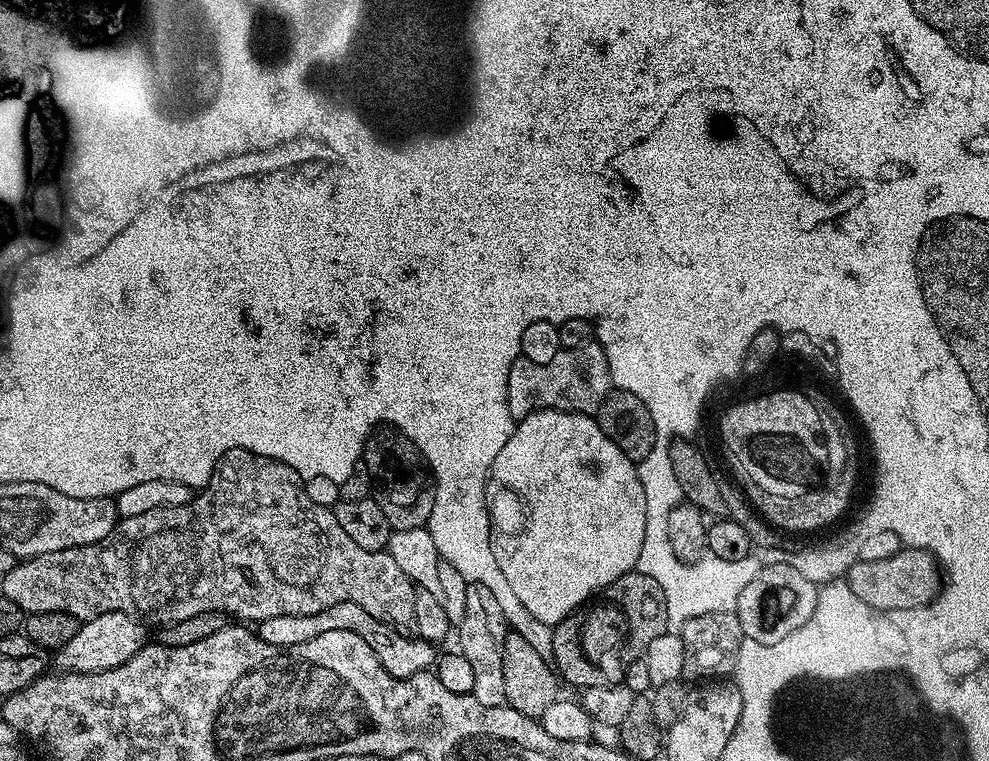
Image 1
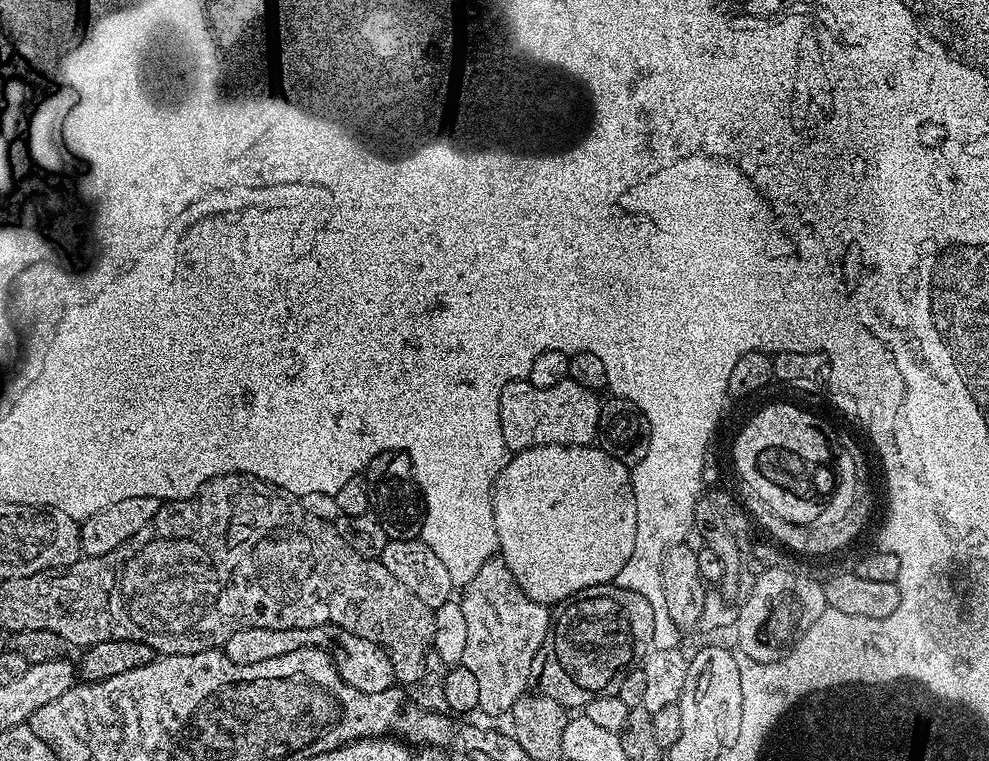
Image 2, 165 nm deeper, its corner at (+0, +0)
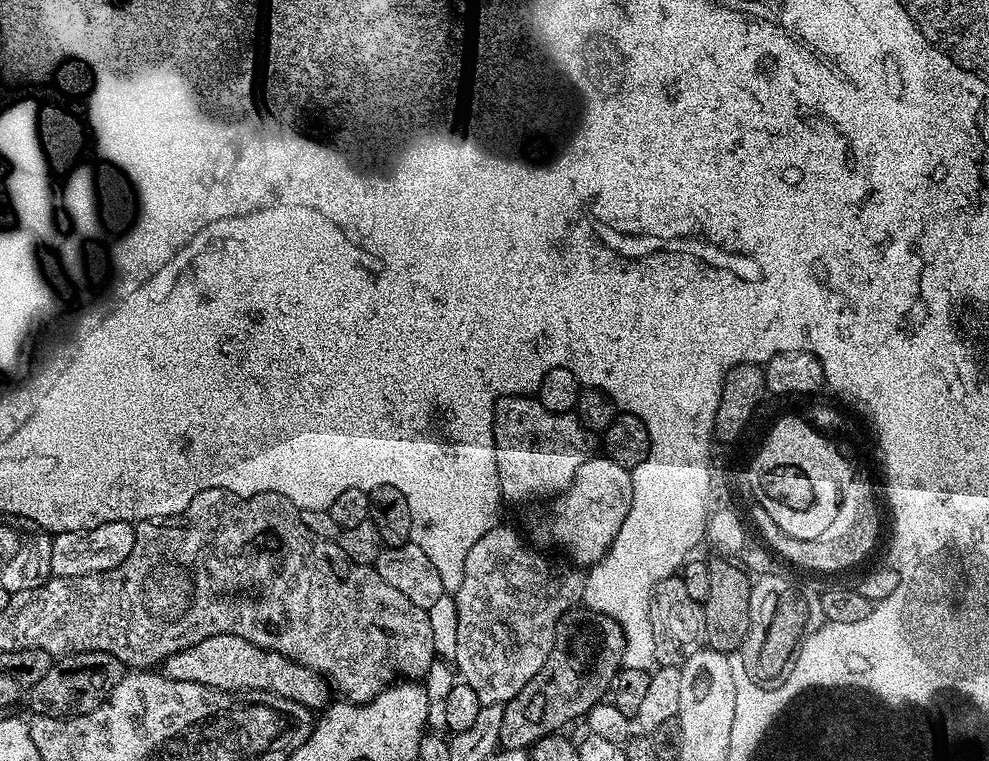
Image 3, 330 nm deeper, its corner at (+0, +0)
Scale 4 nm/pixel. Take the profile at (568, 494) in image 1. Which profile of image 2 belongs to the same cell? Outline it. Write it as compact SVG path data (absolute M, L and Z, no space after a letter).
M543 444L515 453L492 487L494 526L500 539L499 559L522 590L539 604L555 606L590 586L610 584L634 551L638 506L629 465L599 446Z

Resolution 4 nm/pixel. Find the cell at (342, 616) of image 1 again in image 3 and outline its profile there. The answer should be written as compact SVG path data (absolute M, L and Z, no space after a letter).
M214 634L186 650L178 650L178 654L170 654L162 662L162 672L163 675L175 680L198 682L202 686L214 688L218 692L273 692L282 698L290 698L294 702L304 704L310 710L327 708L334 696L329 681L314 669L295 664L290 658L277 652L267 652L262 646L242 638L238 634Z

